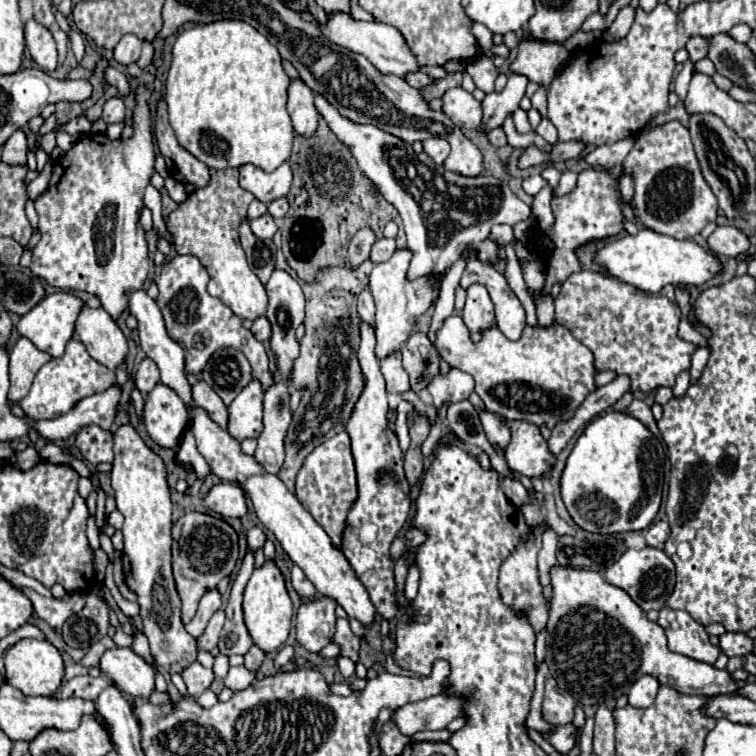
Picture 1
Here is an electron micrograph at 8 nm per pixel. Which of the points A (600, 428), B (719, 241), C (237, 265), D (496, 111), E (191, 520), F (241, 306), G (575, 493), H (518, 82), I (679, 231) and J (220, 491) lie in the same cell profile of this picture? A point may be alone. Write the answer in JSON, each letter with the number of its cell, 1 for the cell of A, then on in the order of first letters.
{"A":1,"B":2,"C":3,"D":4,"E":5,"F":3,"G":1,"H":4,"I":6,"J":7}

